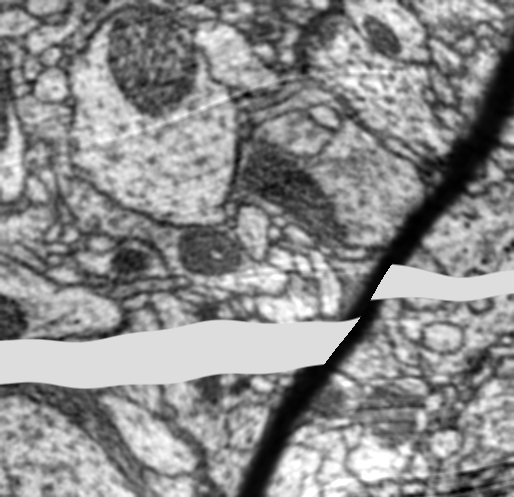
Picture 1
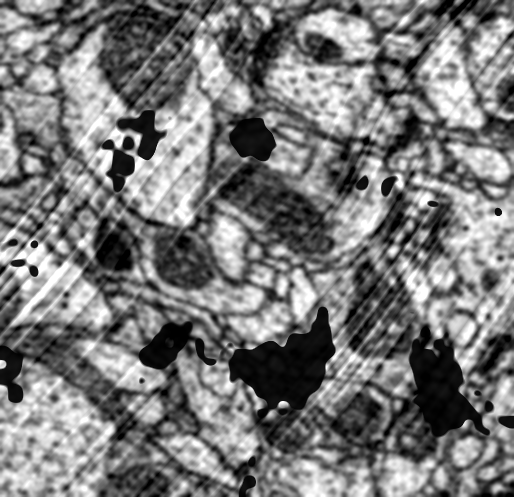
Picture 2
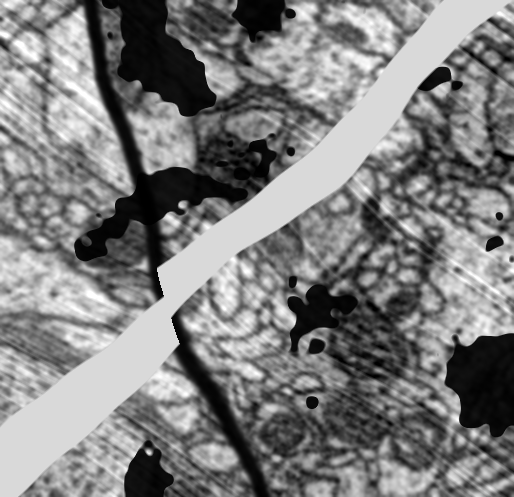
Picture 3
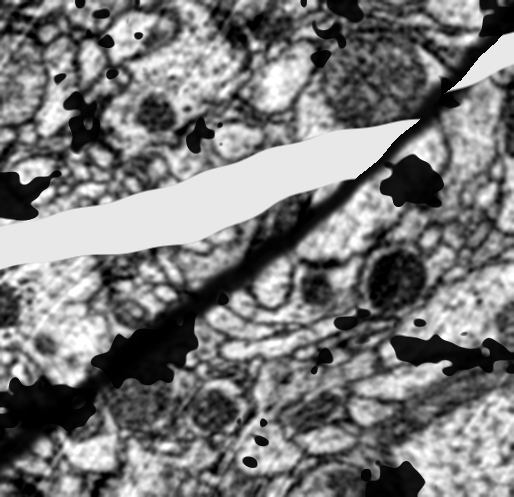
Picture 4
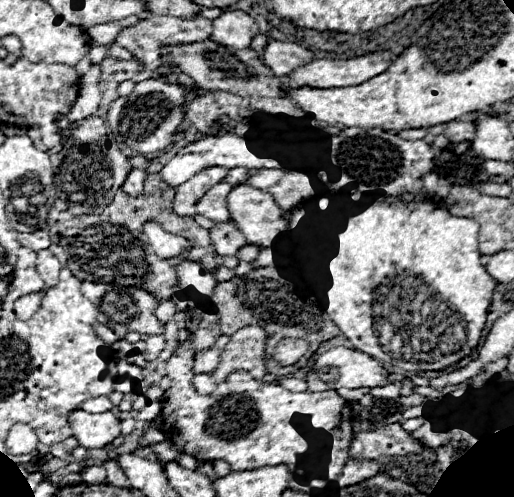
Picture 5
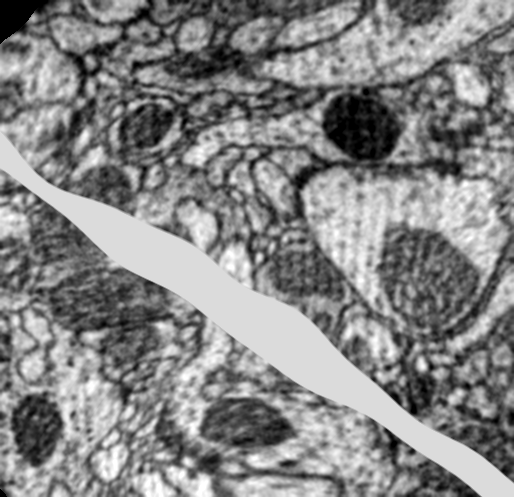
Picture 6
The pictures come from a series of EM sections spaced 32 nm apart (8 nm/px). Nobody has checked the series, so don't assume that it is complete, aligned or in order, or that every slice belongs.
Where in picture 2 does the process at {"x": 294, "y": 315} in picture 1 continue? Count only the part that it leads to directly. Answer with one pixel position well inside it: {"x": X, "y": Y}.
{"x": 276, "y": 320}

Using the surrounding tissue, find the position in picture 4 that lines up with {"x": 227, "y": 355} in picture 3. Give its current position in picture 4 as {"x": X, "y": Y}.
{"x": 266, "y": 338}

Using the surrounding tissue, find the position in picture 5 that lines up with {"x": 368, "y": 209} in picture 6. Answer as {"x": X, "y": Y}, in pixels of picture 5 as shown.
{"x": 357, "y": 236}

